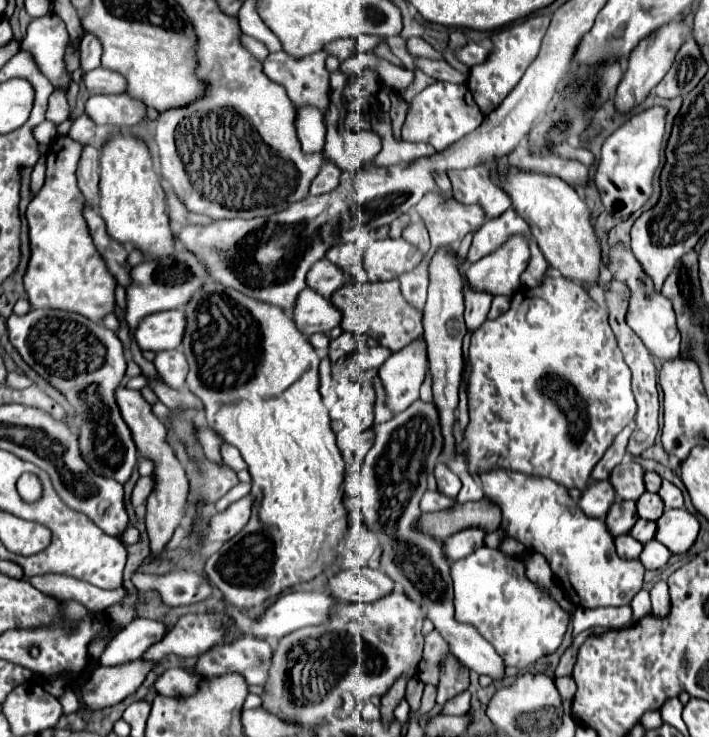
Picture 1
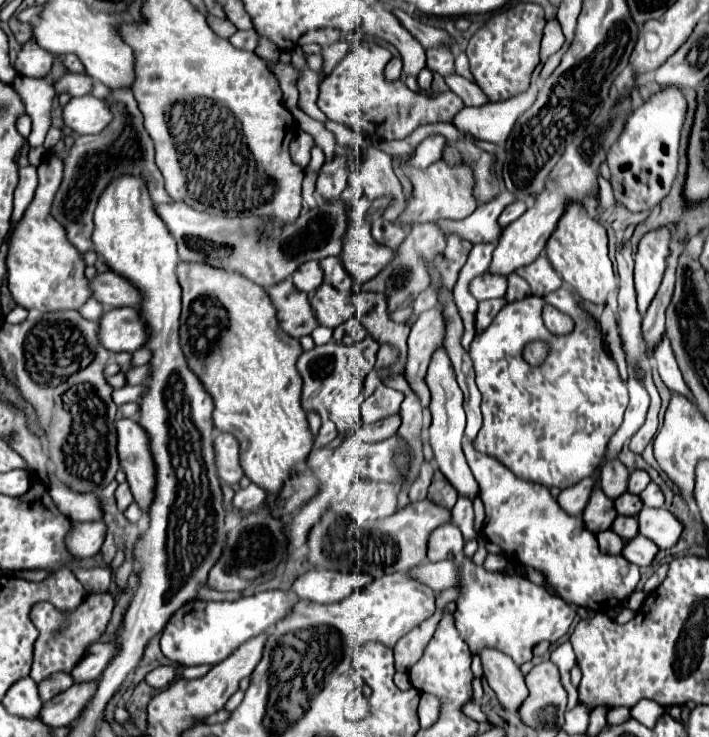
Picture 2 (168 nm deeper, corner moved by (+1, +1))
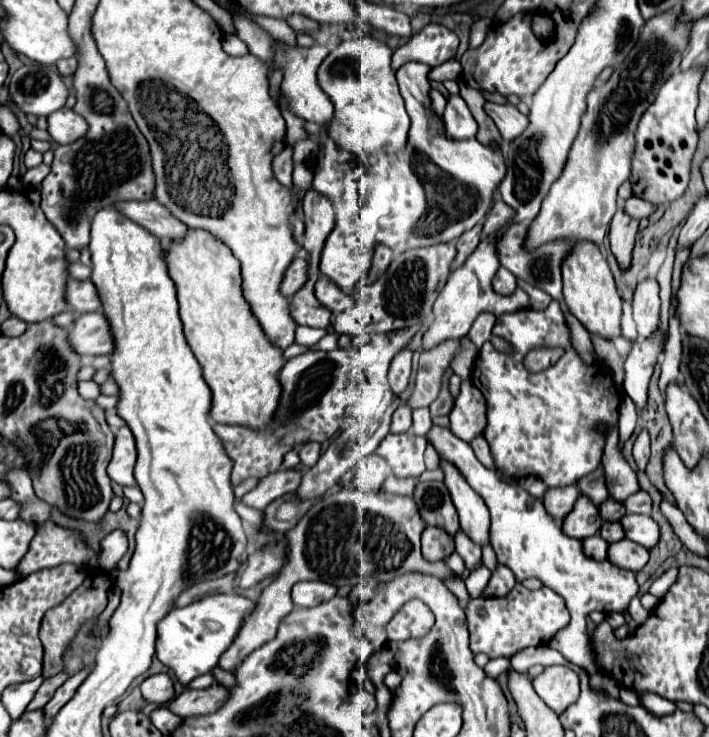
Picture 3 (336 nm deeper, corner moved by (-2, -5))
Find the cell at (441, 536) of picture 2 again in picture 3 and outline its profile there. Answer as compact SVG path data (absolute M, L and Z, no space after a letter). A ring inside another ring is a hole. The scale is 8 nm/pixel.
M427 526L425 532L421 534L421 552L425 556L425 560L435 562L435 560L445 560L445 556L449 556L455 550L453 538L443 532L441 528L435 526Z

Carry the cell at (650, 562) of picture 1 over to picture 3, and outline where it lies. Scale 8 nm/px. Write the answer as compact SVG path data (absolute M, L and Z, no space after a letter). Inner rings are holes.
M627 538L609 544L609 562L617 564L619 568L639 572L647 564L647 560L649 560L649 550L641 544L633 544Z

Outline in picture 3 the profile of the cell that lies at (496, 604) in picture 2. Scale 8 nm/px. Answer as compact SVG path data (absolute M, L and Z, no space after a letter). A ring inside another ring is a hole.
M515 584L515 588L503 598L471 600L465 612L471 632L471 650L475 654L485 652L489 658L511 658L523 648L549 644L549 640L569 624L565 600L547 586L539 590L527 590L523 584Z

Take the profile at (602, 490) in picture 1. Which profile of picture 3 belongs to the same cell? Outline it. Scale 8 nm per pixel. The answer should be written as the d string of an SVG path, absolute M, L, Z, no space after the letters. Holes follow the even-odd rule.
M565 486L565 488L549 488L545 494L543 494L543 504L545 504L545 510L555 518L555 520L563 520L575 500L579 498L579 492L577 492L577 486Z

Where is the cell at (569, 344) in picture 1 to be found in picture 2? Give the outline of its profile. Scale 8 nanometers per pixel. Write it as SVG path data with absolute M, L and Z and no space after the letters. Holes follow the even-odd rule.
M562 286L546 296L526 296L522 300L508 302L492 320L492 324L484 332L474 336L470 344L470 356L474 360L476 384L482 392L484 424L472 442L478 452L498 458L522 480L554 486L560 490L564 490L566 486L574 486L582 478L594 474L604 458L610 436L622 424L622 416L628 406L628 388L626 382L620 378L616 360L606 350L596 316L580 306L574 290ZM544 304L552 304L560 312L568 314L574 320L574 330L566 336L548 332L542 322ZM536 340L546 342L550 346L550 352L540 366L530 366L526 364L522 352L526 344Z

